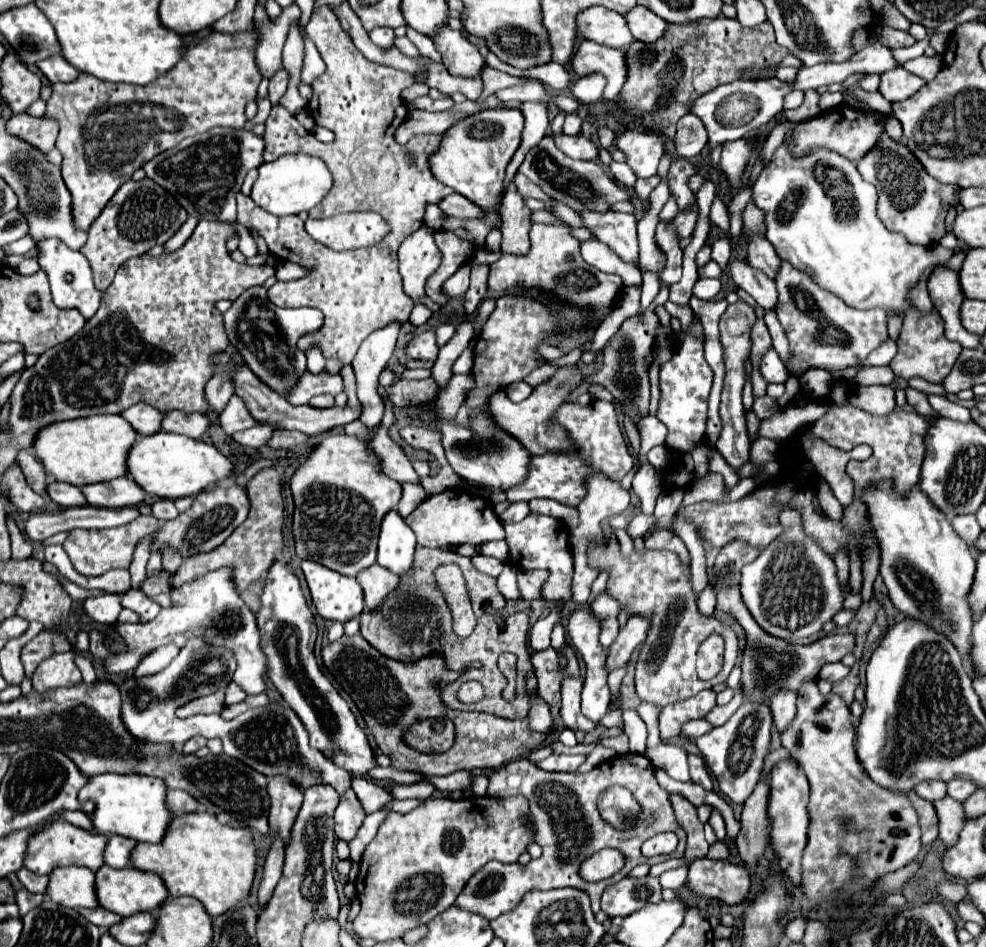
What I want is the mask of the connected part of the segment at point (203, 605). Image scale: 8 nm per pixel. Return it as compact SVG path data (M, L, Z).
M228 568L210 572L208 576L192 584L184 584L180 590L172 590L172 600L176 606L160 610L152 622L146 622L146 624L116 622L112 625L114 632L118 632L124 639L122 652L112 652L110 648L104 646L100 632L90 632L90 654L96 660L96 664L104 670L106 676L126 674L126 672L136 670L136 666L146 654L150 654L152 650L168 642L176 642L178 646L184 646L188 636L200 636L204 642L230 648L236 654L238 668L234 674L234 682L248 696L268 692L268 674L266 674L268 662L266 662L264 652L260 650L260 634L256 626L256 616L238 596Z

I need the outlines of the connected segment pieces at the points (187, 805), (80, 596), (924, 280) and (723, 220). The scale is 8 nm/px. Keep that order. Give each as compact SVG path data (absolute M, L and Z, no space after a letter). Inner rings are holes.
M168 790L166 794L166 804L172 812L176 812L176 816L180 814L190 814L190 812L196 812L196 798L190 796L188 792L184 790Z
M60 574L60 584L62 584L62 588L66 588L66 594L68 594L74 602L80 602L80 600L84 600L84 598L90 598L90 596L100 596L100 594L102 594L100 590L84 590L84 588L76 586L74 582L66 580L62 574Z
M932 266L924 276L920 276L920 284L916 284L916 292L912 292L912 304L922 310L922 312L930 312L932 310L932 302L930 302L930 296L928 296L928 290L926 290L926 284L928 284L928 276L932 274L936 266Z
M716 187L716 195L711 205L710 219L724 231L729 230L729 218L727 215L726 205L722 202L718 192L720 187Z

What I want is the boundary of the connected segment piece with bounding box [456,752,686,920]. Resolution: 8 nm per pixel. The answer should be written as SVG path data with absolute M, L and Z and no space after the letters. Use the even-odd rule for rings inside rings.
M628 752L628 754L614 756L614 758L598 764L596 768L592 768L588 774L546 772L546 770L538 768L536 764L528 762L526 758L520 758L516 762L506 764L504 768L492 772L490 784L488 784L488 796L506 798L506 796L516 796L516 794L526 796L530 800L532 818L536 824L534 828L542 830L542 836L544 836L544 840L542 840L544 854L526 866L488 862L482 870L478 870L468 880L468 884L464 886L464 892L460 892L460 896L456 900L456 906L466 908L468 912L478 912L478 914L486 916L488 920L494 920L496 916L516 908L516 902L520 902L524 898L524 894L530 890L552 890L552 888L566 888L566 886L574 886L574 888L588 892L590 900L592 900L594 914L600 912L600 896L602 896L604 888L608 884L622 880L624 876L628 876L628 872L634 866L644 862L640 846L648 838L652 838L660 832L674 832L678 836L676 856L680 856L680 854L684 856L686 832L676 820L674 808L670 802L670 794L664 788L660 788L656 776L654 776L652 762L642 754ZM612 784L628 788L642 808L640 820L624 832L612 828L612 824L602 820L602 816L596 808L598 794L604 792ZM602 848L620 850L626 856L626 866L608 880L600 880L600 882L582 880L582 876L580 876L582 860L586 860L588 856L592 856L594 852L598 852Z

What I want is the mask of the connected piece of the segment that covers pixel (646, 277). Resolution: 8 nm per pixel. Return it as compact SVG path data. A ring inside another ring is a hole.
M646 272L642 277L642 298L640 298L640 310L638 310L640 314L644 314L644 312L646 312L646 308L652 304L652 300L656 298L661 287L660 281L654 273Z

